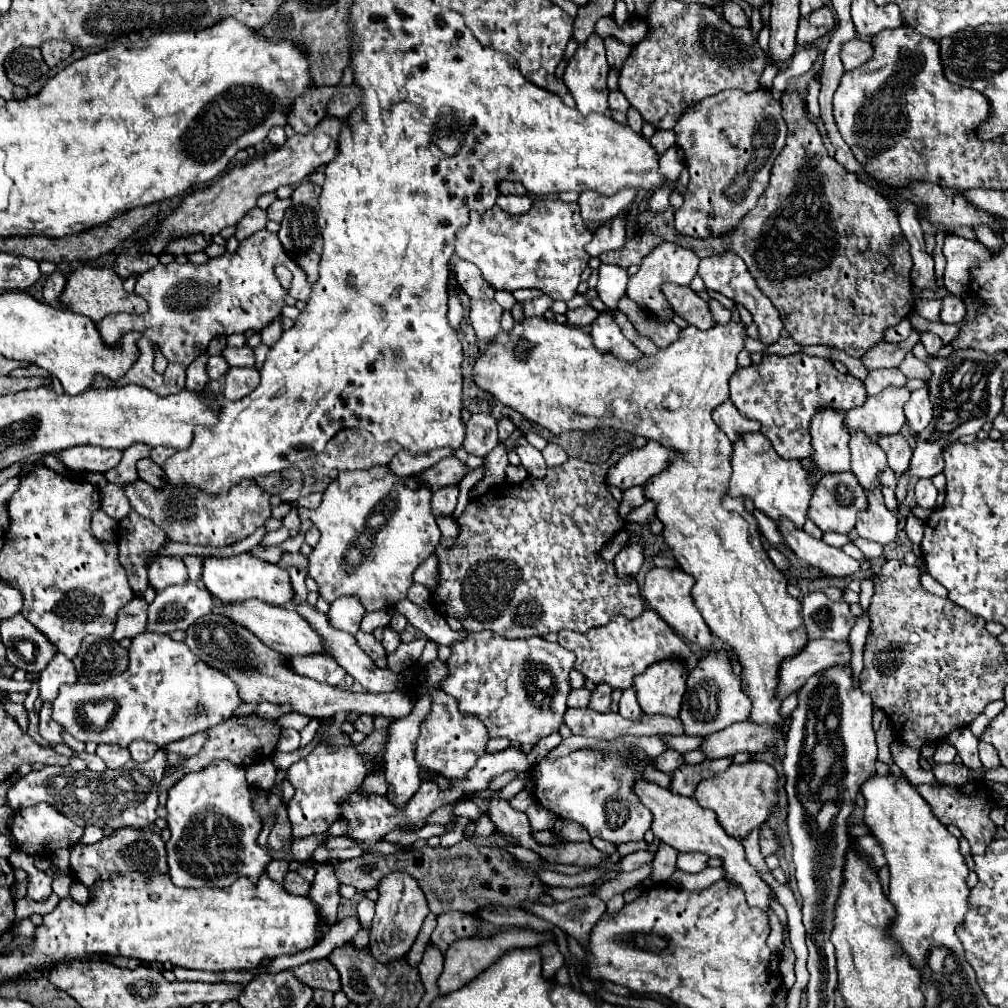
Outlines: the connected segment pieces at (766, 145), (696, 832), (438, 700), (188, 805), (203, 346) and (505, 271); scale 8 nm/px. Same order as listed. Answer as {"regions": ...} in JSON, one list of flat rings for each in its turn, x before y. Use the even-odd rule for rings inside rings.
{"regions":[[[763,87,753,93,739,89,721,91,719,95,711,95,703,99,703,103,695,103,695,107,683,111,673,131,677,135,677,145,685,151,685,165,689,171,685,203,675,211,675,229,697,239,729,231,739,219,743,219,743,215,747,215,747,211,751,211,751,207,757,205,757,199,767,189,773,161,785,147,787,127,781,115,781,103]],[[637,781,635,793,639,795,643,805,647,805,655,817,655,825,651,825,651,831,655,833,655,837,659,837,667,845,675,847,677,851,699,851,709,857,723,857,723,869,727,871,727,881,735,881,741,885,741,889,745,891,747,903,753,907,759,907,759,909,769,907,769,903,773,899,771,889,765,885,765,881,759,877,759,873,745,859,743,845,737,839,733,839,731,835,727,835,723,831,723,827,719,827,719,821,715,819,713,811,699,807,695,803,695,799,691,799,691,797,671,793,669,789,663,789,649,781]],[[431,661,431,663,419,667,415,671,415,679,409,681,405,687,405,691,415,697,419,685,427,685,431,701,433,701,429,715,421,723,421,733,417,737,417,743,415,743,415,761,421,769,429,769,429,771,439,773,443,777,465,779,467,771,477,763,477,759,485,755,489,735,487,735,487,729,483,727,483,723,479,719,475,719,471,715,463,715,457,709,457,701,441,689,447,675,449,675,447,663]],[[219,761,211,763,211,767,199,773,187,773,179,783,169,789,167,797,167,827,171,831,171,839,165,843,167,849,167,865,171,881,177,887,229,887,239,877,251,879,255,885,259,877,265,873,267,865,273,861,269,849,259,847,257,837,261,833,261,815,251,807,251,791,245,781,245,769,235,767,233,763]],[[261,229,257,233,253,233,249,239,243,239,237,247,235,253,223,253,219,257,209,259,203,265,195,265,195,263,169,263,169,265,157,265,145,273,141,273,137,277,135,283,135,295,143,297,149,305,147,313,141,315,127,315,127,313,115,313,115,315,107,315,107,319,103,319,97,327,99,333,103,337,103,343,107,345,115,345,119,343,119,339,129,333,129,331,139,331,143,333,137,341,137,349,139,355,133,363,133,367,123,375,123,379,111,381,103,375,95,375,93,381,93,389,107,389,107,387,123,387,123,385,141,385,147,387,149,391,167,397,167,395,175,395,179,391,185,389,185,369,189,367,191,361,195,361,199,355,207,353,207,345,213,337,217,335,231,335,231,333,245,333,249,329,253,331,261,331,273,317,281,315,281,307,285,305,285,295,291,293,291,297,299,299,299,301,309,301,311,295,311,283,307,283,305,275,299,271,299,267,295,267,295,263,291,263,291,259,287,259,287,253,283,251,279,237,267,229],[275,265,285,265,291,273,293,273,293,283,291,283,291,291,285,291,279,283,279,279,275,277],[151,345,157,345,161,349,161,353,167,357,169,365,163,373,155,373,153,369,153,349]],[[539,197,527,215,507,215,497,205,485,215,473,211,469,225,457,235,455,255,477,265,483,279,497,291,533,287,553,301,569,301,577,293,583,267,587,267,585,245,589,241,591,233,585,229,577,203]]]}

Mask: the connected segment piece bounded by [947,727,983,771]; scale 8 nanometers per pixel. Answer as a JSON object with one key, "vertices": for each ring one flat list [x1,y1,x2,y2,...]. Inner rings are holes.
{"vertices":[[963,727,963,729,955,729,947,735,951,739,951,743,957,747,957,753,961,755,963,759,963,765,971,771,979,771,983,765,981,765,981,759,979,759,979,751,977,751,977,743,979,739,971,733,971,729]]}

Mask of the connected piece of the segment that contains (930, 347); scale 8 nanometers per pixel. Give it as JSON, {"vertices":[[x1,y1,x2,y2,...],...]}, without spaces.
{"vertices":[[925,333,925,335,921,335,921,343,923,343,923,347,925,347,929,353,937,353,937,351,943,347,941,339,939,339,935,333]]}

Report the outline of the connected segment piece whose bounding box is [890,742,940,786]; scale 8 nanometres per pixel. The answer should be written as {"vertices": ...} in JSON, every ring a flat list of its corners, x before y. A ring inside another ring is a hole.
{"vertices":[[893,742,890,746,891,754,893,755,894,762,898,765,898,767,903,771,904,775,910,781,910,783,914,786,919,784,938,784,931,770,926,771,920,767,918,764,918,753,920,759,920,751,916,749,911,749,910,747,902,744,898,744]]}

